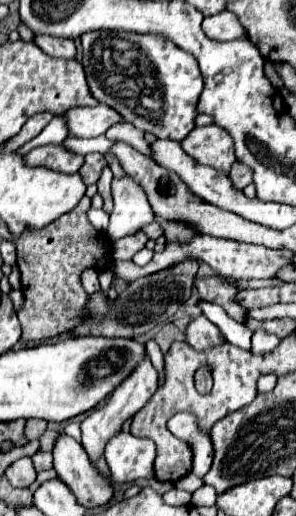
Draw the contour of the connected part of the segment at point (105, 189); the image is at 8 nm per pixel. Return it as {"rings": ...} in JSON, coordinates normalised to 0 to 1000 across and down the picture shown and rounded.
{"rings":[[[355,322],[348,337],[341,337],[334,353],[328,353],[328,364],[334,364],[334,376],[341,376],[348,391],[355,391],[348,407],[355,407],[361,415],[375,415],[375,407],[382,407],[382,384],[375,384],[375,349],[382,349],[382,337],[375,337],[375,329]]]}

